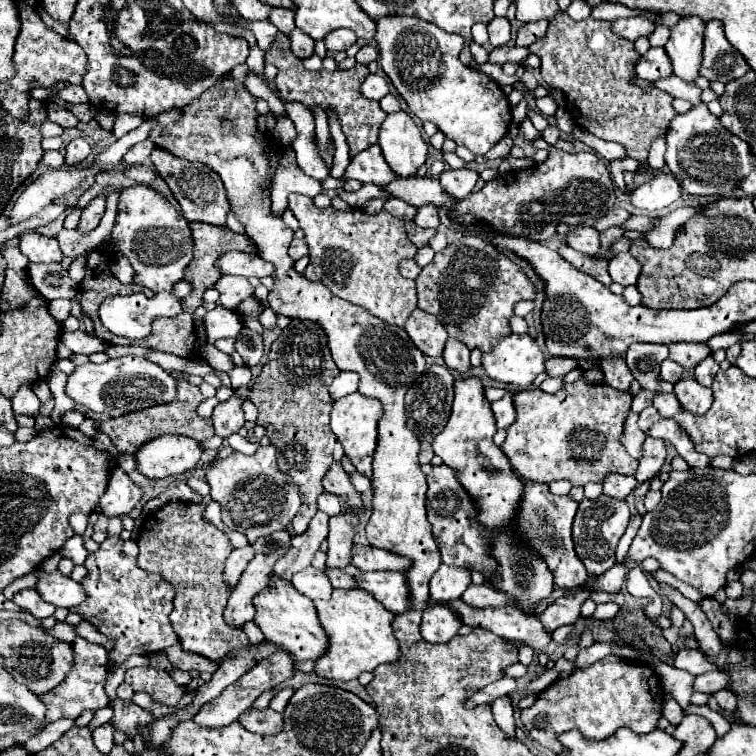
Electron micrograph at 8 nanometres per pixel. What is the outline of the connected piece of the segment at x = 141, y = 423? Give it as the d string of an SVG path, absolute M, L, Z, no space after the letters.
M178 379L178 393L176 395L178 397L174 399L174 403L132 411L128 415L104 421L104 423L100 423L100 431L104 431L112 439L114 447L118 449L118 453L134 453L136 447L140 447L140 443L146 443L148 439L160 437L164 433L186 435L186 437L196 439L196 441L212 437L212 423L210 423L210 419L200 419L196 415L196 407L204 401L200 389L196 385L192 385L192 383L188 383L186 379Z

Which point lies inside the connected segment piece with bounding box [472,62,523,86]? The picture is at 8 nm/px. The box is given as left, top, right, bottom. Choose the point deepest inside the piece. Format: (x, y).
(494, 71)

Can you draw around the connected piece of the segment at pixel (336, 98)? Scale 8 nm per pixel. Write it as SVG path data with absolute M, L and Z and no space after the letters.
M278 33L274 37L272 47L266 51L264 61L278 67L278 77L274 79L274 87L276 87L282 101L302 103L312 113L314 113L316 107L320 107L324 113L328 113L328 111L336 113L336 117L340 121L340 127L346 135L348 147L350 147L350 157L354 157L360 151L364 151L366 147L378 143L378 131L380 131L382 121L386 119L386 113L380 109L378 101L370 101L360 93L360 85L368 77L368 67L366 65L356 65L354 69L348 69L348 71L328 73L326 69L320 69L320 71L312 73L304 67L302 59L292 55L288 37L278 35Z

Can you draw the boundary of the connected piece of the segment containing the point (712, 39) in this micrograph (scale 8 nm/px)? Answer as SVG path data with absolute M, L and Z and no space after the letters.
M716 19L706 23L700 75L708 81L728 83L748 71L746 59L724 37L724 25Z

